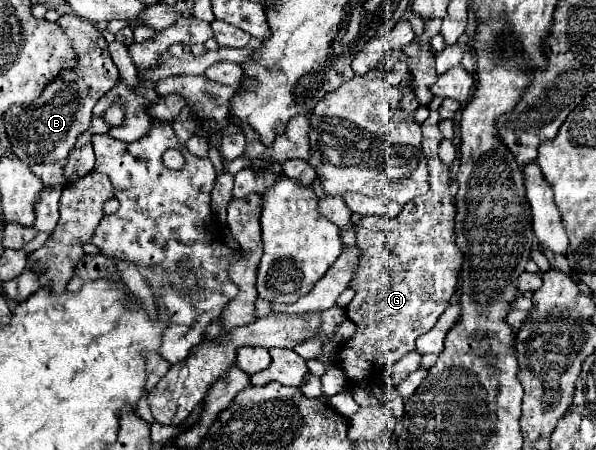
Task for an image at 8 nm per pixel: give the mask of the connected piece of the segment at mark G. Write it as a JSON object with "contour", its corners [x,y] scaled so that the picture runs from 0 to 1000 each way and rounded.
{"contour":[[[720,242],[720,264],[706,278],[710,287],[710,336],[723,380],[723,420],[716,433],[706,433],[686,447],[666,482],[636,482],[619,478],[609,482],[599,500],[599,549],[606,553],[606,584],[596,602],[589,638],[599,647],[592,669],[582,678],[582,704],[596,718],[596,744],[576,762],[576,780],[565,780],[565,802],[576,811],[572,824],[589,856],[616,860],[622,851],[622,816],[656,816],[676,789],[696,776],[696,758],[703,744],[716,740],[733,704],[753,682],[757,656],[767,647],[770,607],[773,607],[773,553],[763,544],[763,411],[757,407],[757,376],[737,353],[733,327],[743,313],[743,296],[737,291],[740,260],[733,247]]]}

